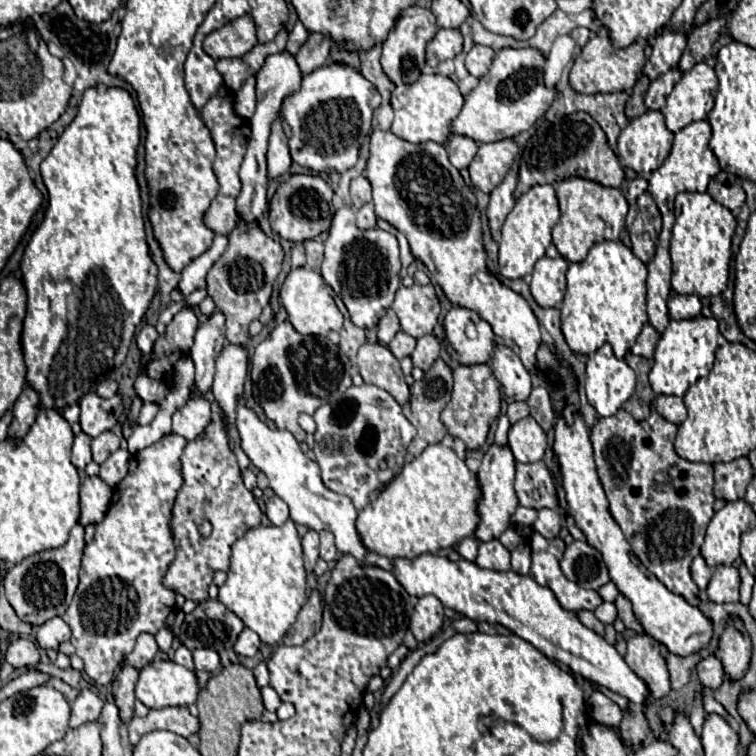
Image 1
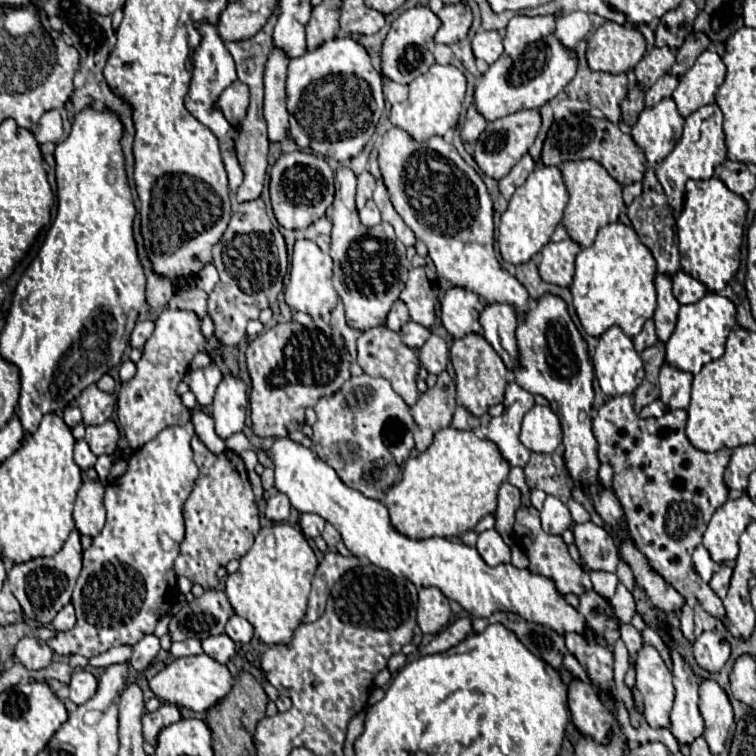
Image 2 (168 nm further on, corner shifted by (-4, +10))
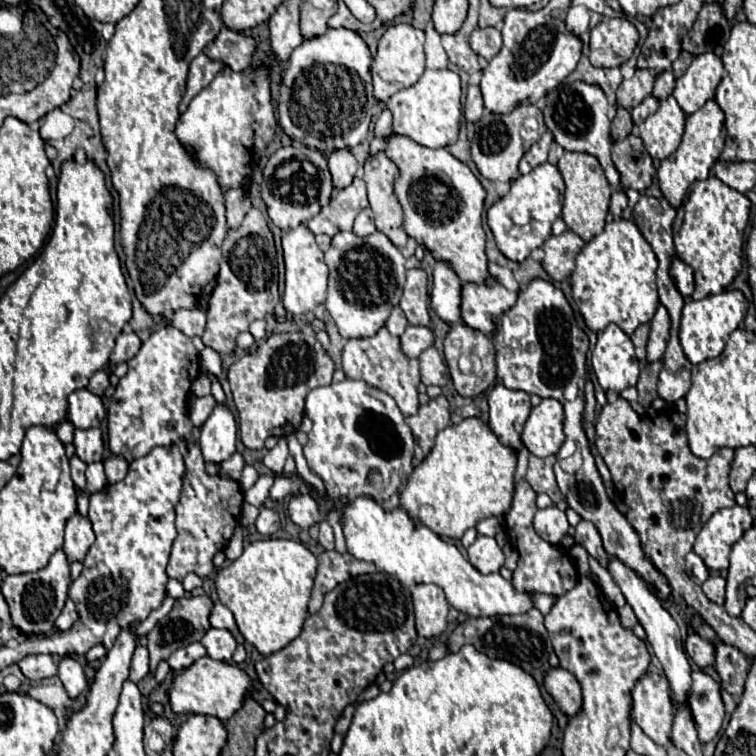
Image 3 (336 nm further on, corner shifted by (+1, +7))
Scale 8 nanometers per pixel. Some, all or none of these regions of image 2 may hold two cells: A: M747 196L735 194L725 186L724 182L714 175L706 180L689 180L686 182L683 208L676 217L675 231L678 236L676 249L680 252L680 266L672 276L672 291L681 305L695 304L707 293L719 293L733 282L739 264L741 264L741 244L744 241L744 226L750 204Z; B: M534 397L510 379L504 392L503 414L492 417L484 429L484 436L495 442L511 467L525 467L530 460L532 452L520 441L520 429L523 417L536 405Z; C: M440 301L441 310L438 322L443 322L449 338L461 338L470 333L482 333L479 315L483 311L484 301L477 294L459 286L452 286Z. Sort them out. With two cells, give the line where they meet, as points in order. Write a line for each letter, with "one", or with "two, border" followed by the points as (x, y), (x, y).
A: two, border (681, 269), (684, 269), (698, 279), (708, 292)
B: one
C: one

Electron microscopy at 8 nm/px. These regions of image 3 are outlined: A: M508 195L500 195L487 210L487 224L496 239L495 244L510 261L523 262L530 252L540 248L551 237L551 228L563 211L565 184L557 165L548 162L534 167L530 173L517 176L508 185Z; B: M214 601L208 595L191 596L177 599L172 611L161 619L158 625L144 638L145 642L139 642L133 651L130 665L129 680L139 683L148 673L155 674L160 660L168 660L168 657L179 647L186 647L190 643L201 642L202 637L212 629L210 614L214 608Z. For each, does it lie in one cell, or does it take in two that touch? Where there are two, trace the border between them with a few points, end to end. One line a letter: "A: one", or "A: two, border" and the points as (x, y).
A: one
B: two, border (145, 642), (148, 651), (149, 672)

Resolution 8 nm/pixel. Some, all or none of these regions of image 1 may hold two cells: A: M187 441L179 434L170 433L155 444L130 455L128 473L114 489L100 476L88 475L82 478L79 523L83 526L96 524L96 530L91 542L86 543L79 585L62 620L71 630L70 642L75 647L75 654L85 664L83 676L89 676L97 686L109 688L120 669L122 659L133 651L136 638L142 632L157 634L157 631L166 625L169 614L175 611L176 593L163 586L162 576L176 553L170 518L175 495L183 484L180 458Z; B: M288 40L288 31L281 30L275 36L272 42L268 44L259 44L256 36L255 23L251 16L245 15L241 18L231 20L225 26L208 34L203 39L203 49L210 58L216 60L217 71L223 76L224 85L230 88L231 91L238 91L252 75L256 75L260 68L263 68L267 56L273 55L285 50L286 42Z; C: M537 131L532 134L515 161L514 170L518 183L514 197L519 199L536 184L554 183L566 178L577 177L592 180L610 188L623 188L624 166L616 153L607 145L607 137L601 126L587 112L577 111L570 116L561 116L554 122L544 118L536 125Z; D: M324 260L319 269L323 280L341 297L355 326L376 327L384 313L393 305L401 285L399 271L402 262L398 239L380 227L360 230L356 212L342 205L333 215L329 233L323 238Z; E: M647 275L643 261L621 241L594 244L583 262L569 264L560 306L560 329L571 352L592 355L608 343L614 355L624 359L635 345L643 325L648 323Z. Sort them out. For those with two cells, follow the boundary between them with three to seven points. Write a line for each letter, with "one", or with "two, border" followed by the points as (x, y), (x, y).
A: two, border (113, 489), (106, 512), (97, 524)
B: two, border (258, 43), (243, 55), (216, 60)
C: one
D: one
E: one

